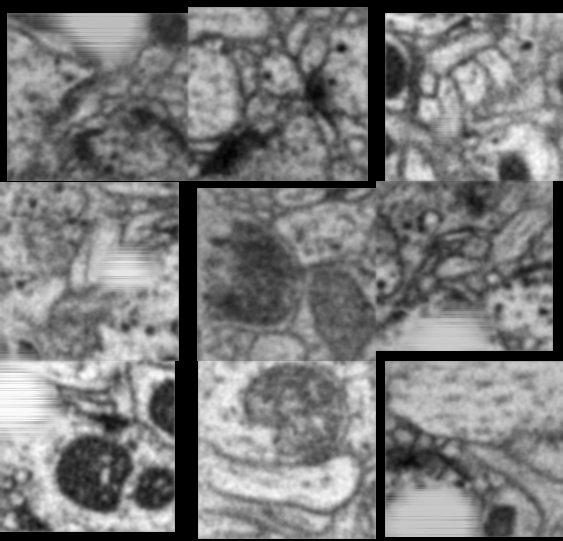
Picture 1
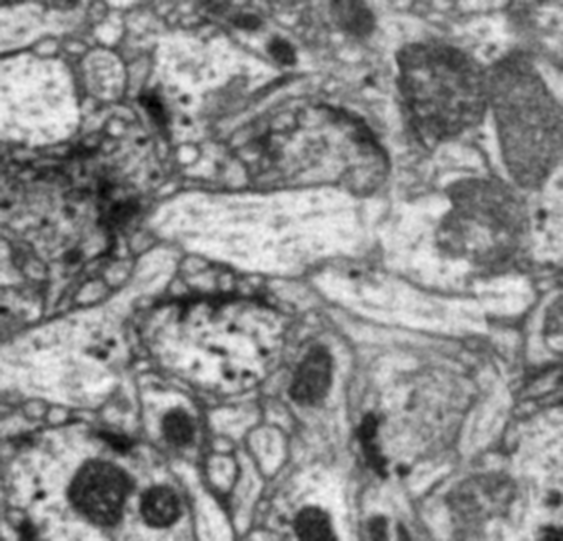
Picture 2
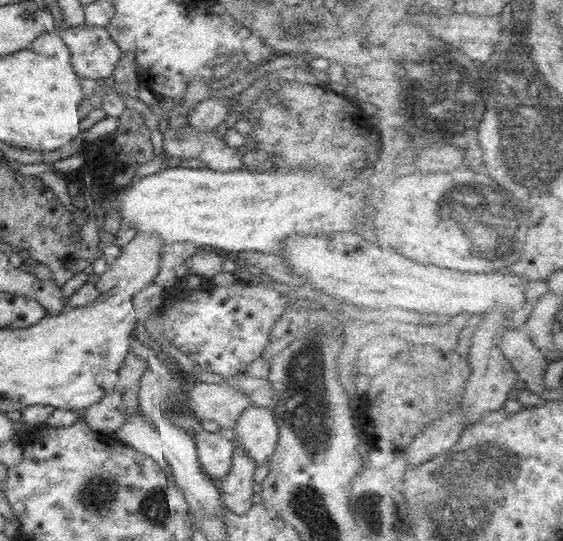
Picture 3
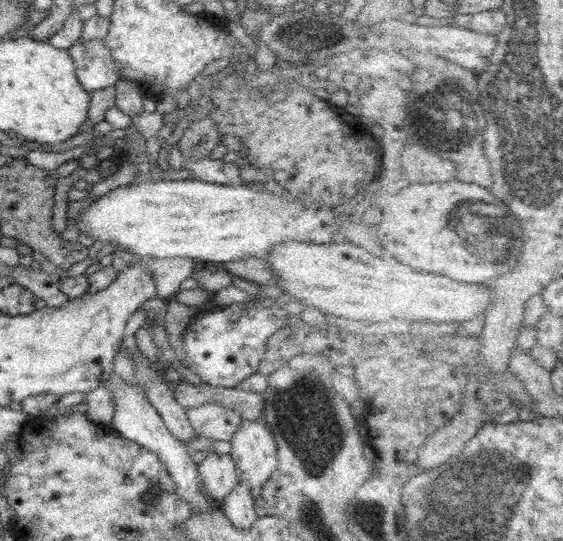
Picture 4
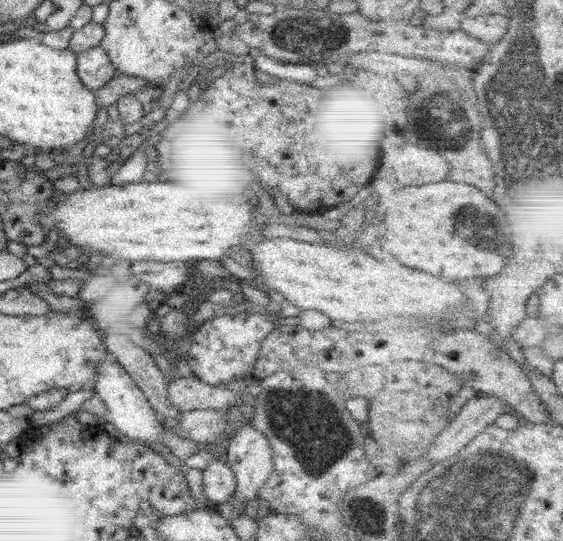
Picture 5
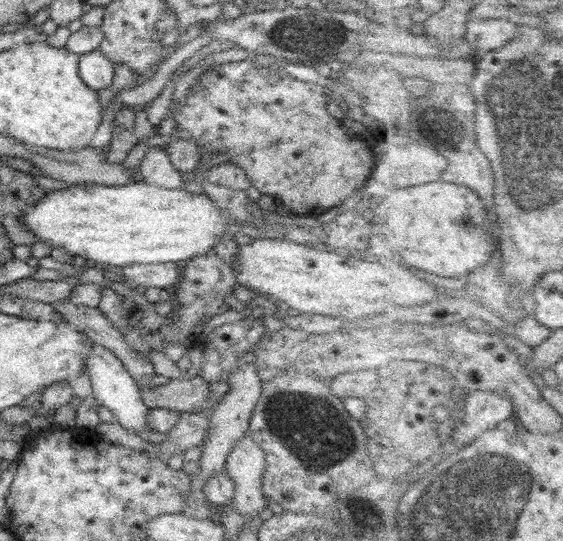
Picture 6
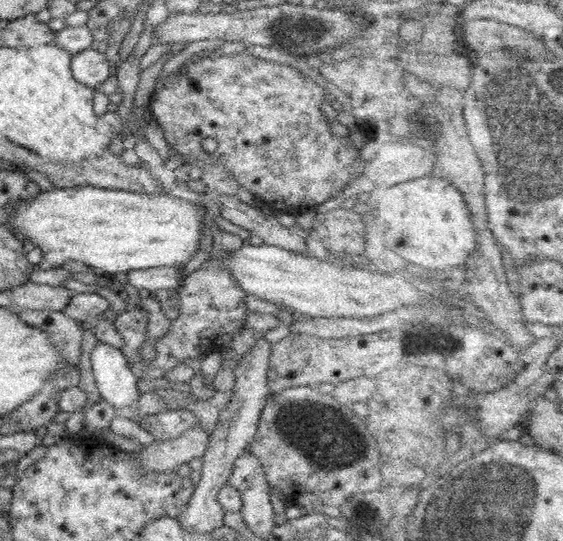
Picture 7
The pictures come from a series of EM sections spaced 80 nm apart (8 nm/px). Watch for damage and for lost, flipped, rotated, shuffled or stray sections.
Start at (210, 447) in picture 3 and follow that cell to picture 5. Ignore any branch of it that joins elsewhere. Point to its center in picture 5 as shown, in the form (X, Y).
(218, 484)

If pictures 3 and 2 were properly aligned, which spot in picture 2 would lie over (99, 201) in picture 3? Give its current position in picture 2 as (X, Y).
(104, 223)

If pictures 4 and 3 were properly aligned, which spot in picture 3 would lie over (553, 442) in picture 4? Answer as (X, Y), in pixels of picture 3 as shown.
(551, 431)

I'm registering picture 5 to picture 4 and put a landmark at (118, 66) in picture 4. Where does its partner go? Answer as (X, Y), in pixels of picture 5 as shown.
(118, 66)

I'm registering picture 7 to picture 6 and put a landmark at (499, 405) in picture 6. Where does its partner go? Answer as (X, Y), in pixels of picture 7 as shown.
(507, 409)

